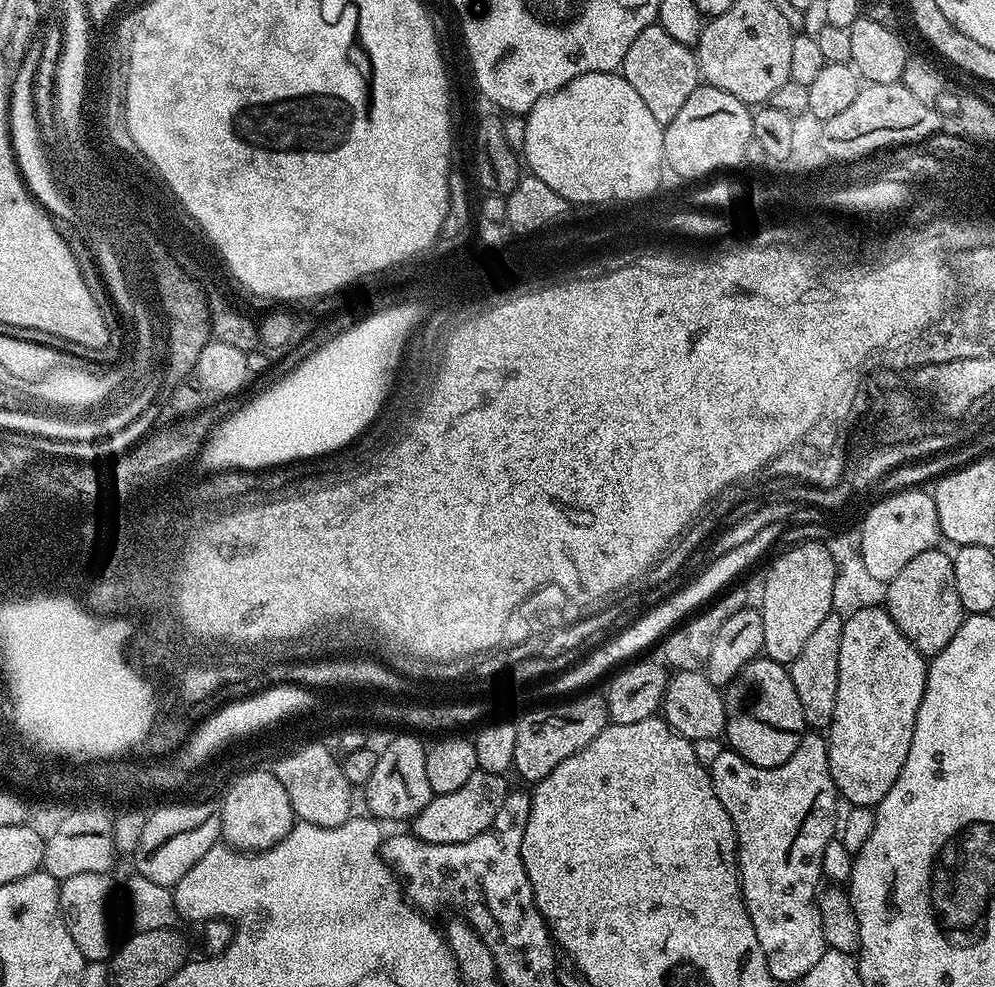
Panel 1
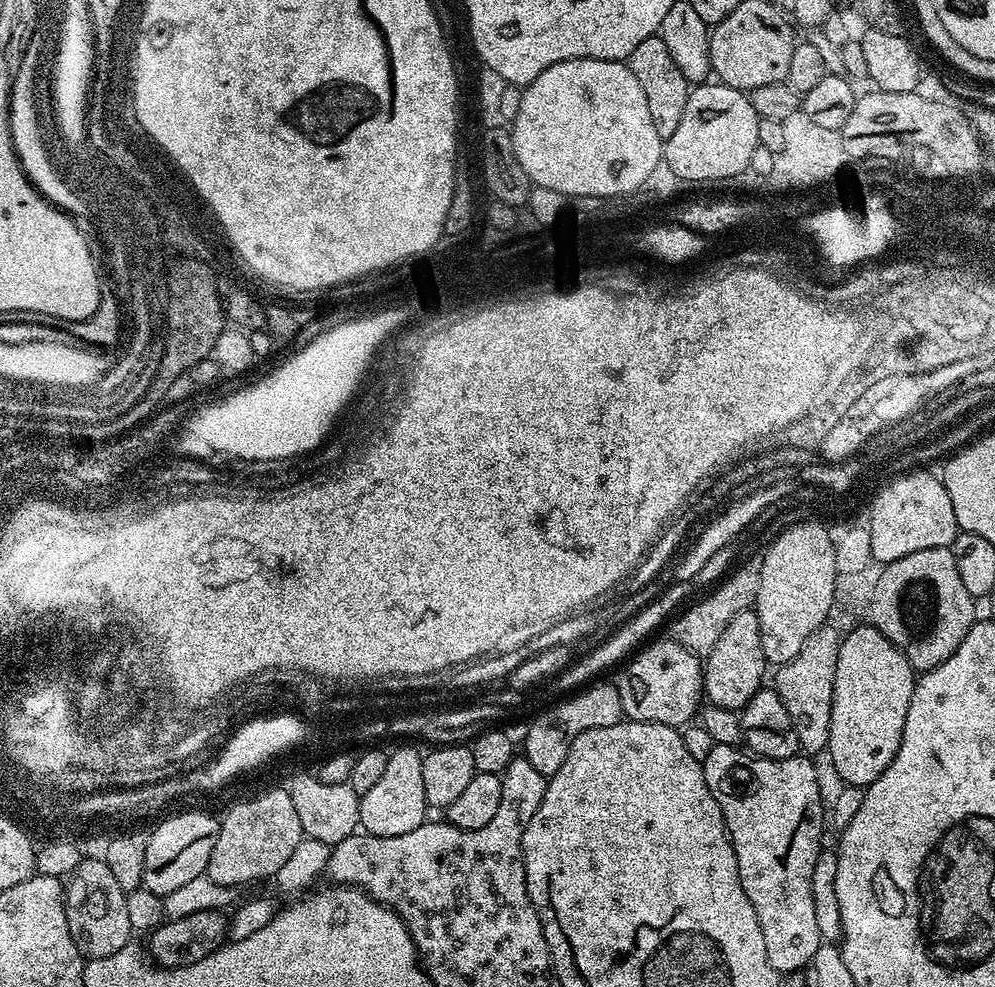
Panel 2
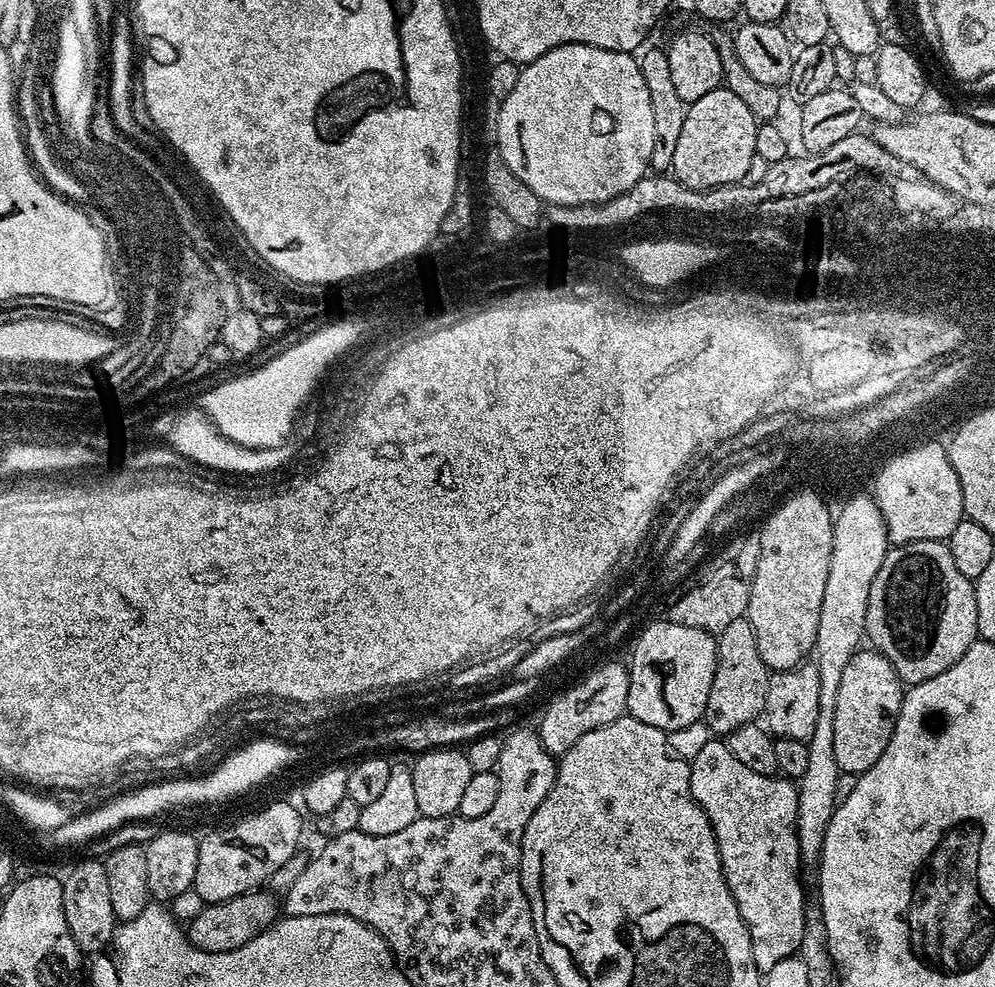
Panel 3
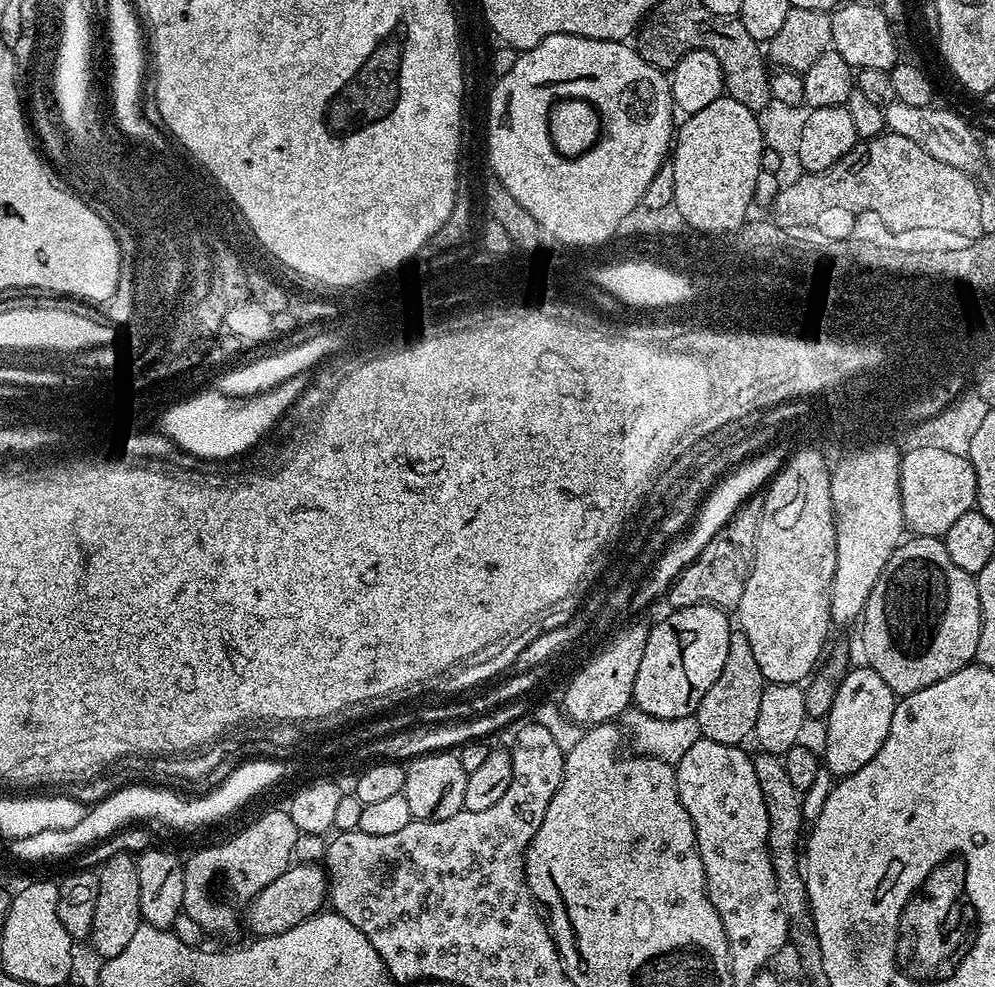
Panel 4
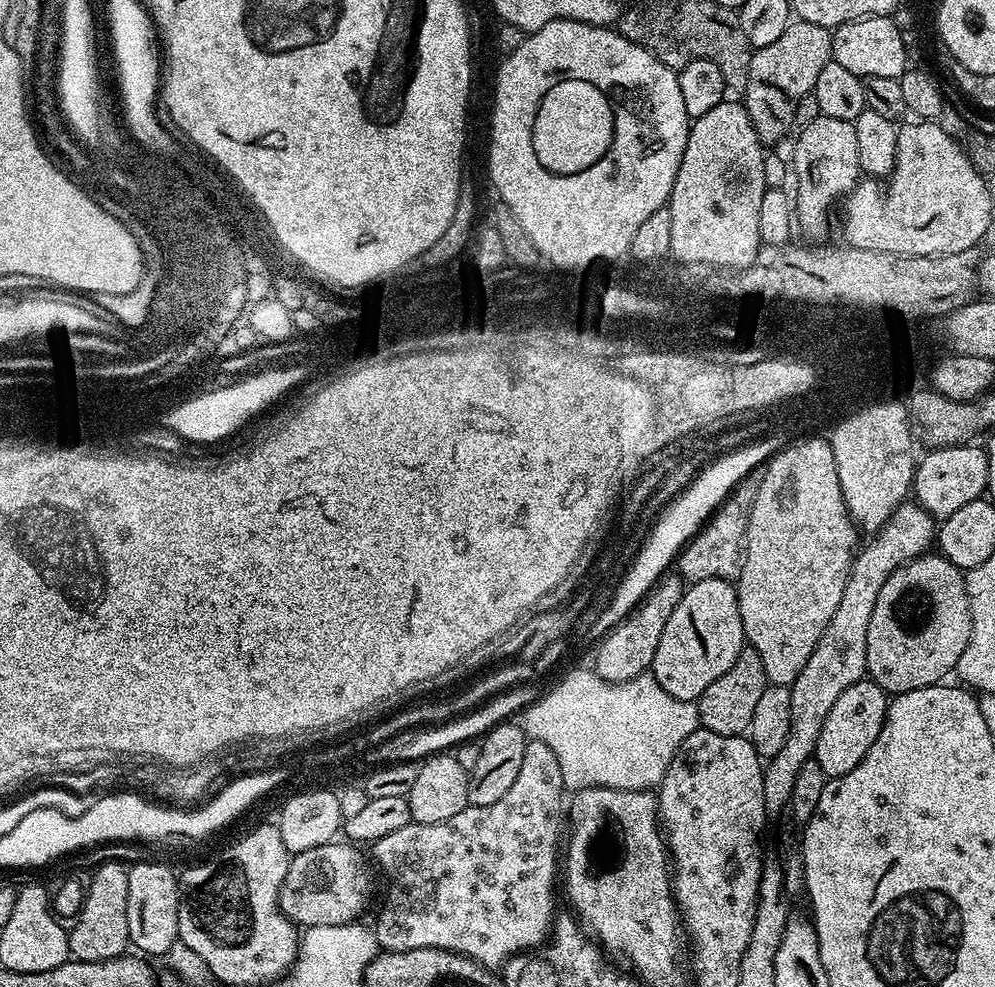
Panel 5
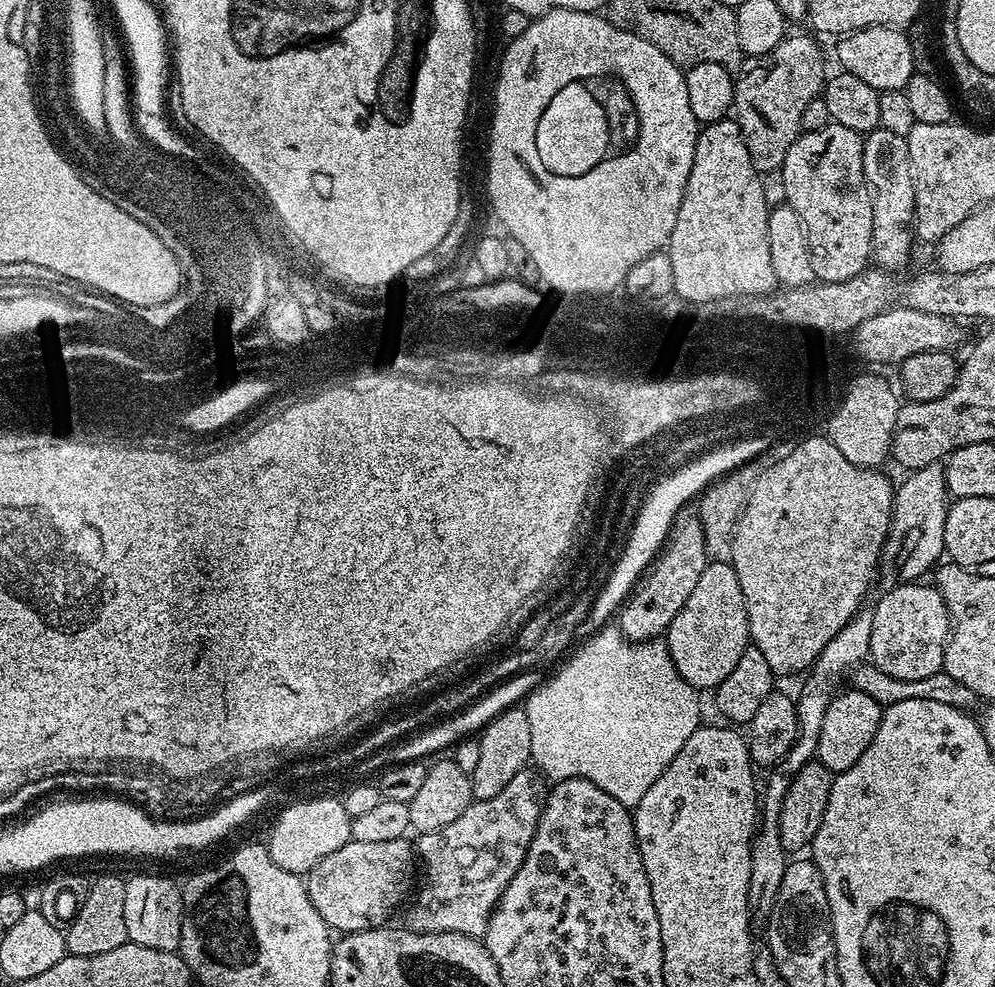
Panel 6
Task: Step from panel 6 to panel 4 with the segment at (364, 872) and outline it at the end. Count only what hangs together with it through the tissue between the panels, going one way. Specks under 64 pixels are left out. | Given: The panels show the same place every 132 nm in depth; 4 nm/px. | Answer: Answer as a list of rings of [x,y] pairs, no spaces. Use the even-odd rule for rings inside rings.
[[[293,863],[278,878],[274,878],[270,886],[266,886],[253,900],[248,901],[248,913],[245,916],[243,913],[242,920],[243,923],[244,920],[248,923],[253,937],[263,938],[289,932],[291,928],[315,916],[325,907],[330,896],[330,881],[327,871],[319,863],[316,864]]]

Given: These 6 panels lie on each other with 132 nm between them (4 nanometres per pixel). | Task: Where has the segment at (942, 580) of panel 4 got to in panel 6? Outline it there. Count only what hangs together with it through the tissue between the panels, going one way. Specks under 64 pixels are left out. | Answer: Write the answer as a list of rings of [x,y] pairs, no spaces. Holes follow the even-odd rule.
[[[928,582],[898,584],[883,593],[884,597],[871,609],[872,625],[870,626],[870,646],[868,654],[871,663],[878,666],[890,678],[903,680],[921,680],[930,678],[930,674],[941,671],[944,666],[944,655],[948,645],[948,634],[952,630],[952,619],[948,616],[948,607],[942,594]]]

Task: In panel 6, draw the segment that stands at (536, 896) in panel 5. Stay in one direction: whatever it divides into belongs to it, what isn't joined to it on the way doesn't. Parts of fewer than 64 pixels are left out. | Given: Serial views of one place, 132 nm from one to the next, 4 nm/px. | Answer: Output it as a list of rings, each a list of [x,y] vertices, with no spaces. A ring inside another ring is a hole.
[[[535,767],[523,768],[494,798],[473,800],[466,811],[442,830],[421,832],[414,840],[414,852],[424,863],[424,881],[408,912],[407,927],[413,932],[453,932],[482,938],[496,903],[510,878],[518,874],[522,858],[534,838],[538,818],[544,809],[546,780]]]

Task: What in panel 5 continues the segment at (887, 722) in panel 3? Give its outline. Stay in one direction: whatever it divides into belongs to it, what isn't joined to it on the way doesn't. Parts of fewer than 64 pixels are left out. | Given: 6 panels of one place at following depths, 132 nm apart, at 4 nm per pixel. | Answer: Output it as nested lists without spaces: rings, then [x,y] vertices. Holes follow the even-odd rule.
[[[865,678],[854,682],[854,686],[848,687],[834,702],[830,714],[826,717],[826,723],[822,726],[822,734],[818,734],[818,746],[816,747],[815,760],[818,766],[822,766],[824,775],[831,778],[850,774],[862,758],[866,758],[866,750],[874,746],[874,738],[878,738],[878,730],[882,730],[884,719],[888,713],[889,693],[879,688],[871,678]]]

